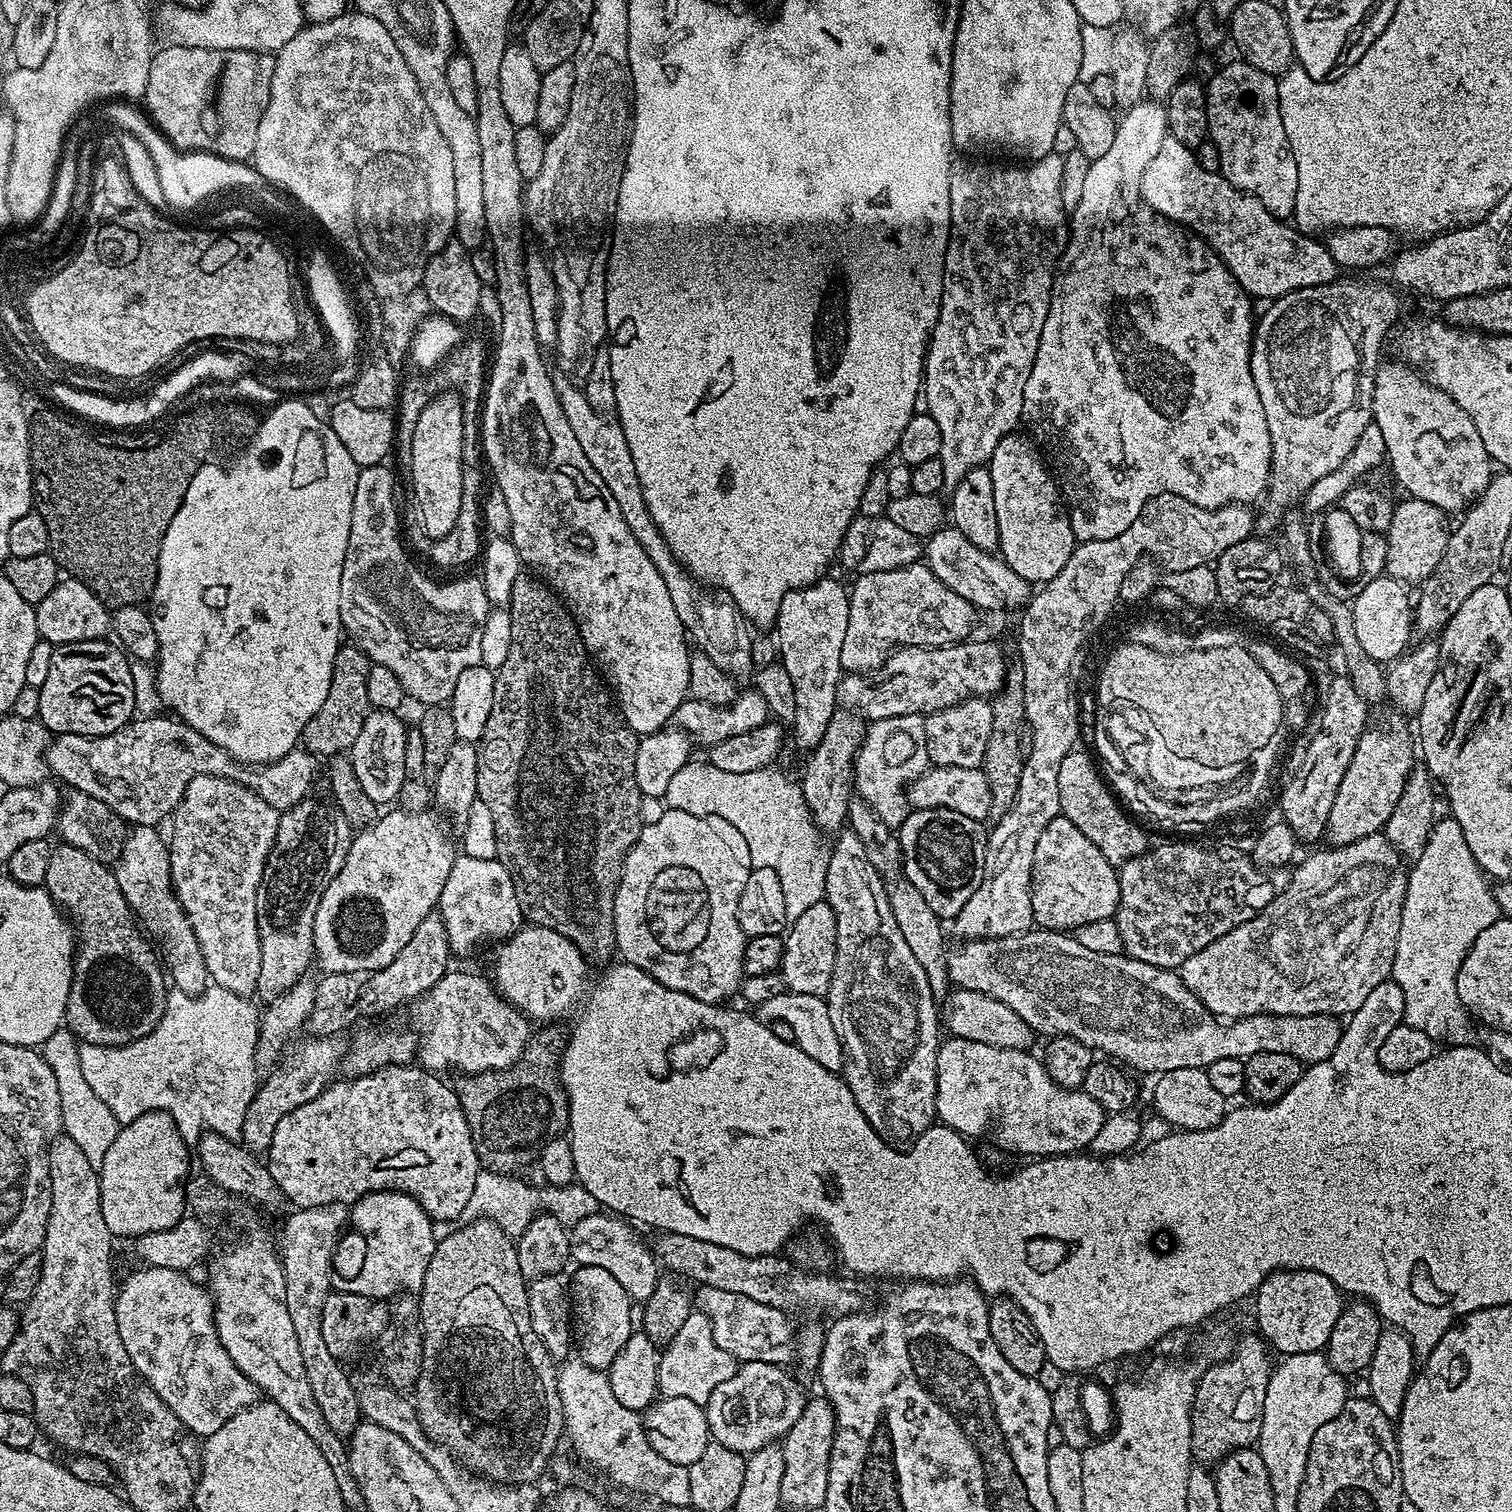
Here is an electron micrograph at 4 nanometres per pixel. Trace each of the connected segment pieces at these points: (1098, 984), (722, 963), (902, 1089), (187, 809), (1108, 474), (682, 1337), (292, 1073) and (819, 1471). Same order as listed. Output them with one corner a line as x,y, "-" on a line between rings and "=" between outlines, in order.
1029,930
1020,932
1016,936
991,936
985,940
964,940
953,952
951,949
947,953
947,958
948,979
957,989
965,988
966,990
980,991
982,994
989,995
990,998
1004,1002
1007,1007
1014,1010
1014,1013
1027,1022
1033,1033
1048,1032
1049,1037
1073,1036
1078,1038
1078,1042
1090,1046
1093,1053
1103,1054
1129,1069
1137,1068
1140,1072
1161,1074
1187,1067
1207,1069
1210,1062
1219,1062
1222,1058
1238,1058
1247,1061
1250,1056
1262,1051
1278,1051
1279,1053
1293,1055
1304,1066
1317,1064
1326,1058
1330,1058
1330,1054
1334,1054
1334,1046
1338,1046
1342,1031
1341,1021
1335,1016
1247,1016
1241,1020
1221,1022
1214,1018
1212,1013
1204,1010
1199,998
1181,982
1179,971
1162,969
1147,962
1136,961
1133,957
1125,954
1098,954
1098,950
1086,950
1086,946
1082,946
1073,935
1064,930
=
668,808
657,820
652,820
640,829
640,837
632,843
632,848
626,854
624,865
620,871
620,881
614,894
614,934
616,935
616,952
621,956
623,963
638,966
643,972
649,972
654,979
662,982
670,990
678,990
690,994
707,1004
720,1004
727,996
736,996
744,980
744,946
746,935
739,924
739,898
743,887
746,886
747,876
753,870
750,850
746,847
746,838
726,822
726,818
717,816
699,816
690,814
686,810
=
845,830
833,844
830,844
824,894
828,904
834,910
834,918
836,919
836,961
826,999
830,1010
830,1022
834,1022
834,1031
838,1033
838,1042
842,1042
842,1050
844,1051
842,1075
854,1094
854,1102
858,1102
858,1110
862,1110
862,1114
866,1114
866,1122
870,1122
870,1126
874,1126
874,1130
879,1136
889,1142
911,1142
922,1135
926,1129
931,1128
937,1119
935,1106
936,1052
942,1043
942,1035
940,1036
942,1024
939,1019
936,1021
937,1001
928,985
926,970
922,970
922,966
918,962
918,958
914,958
906,938
902,938
902,930
898,930
898,922
894,920
894,910
890,908
888,895
884,889
882,873
870,864
866,856
866,849
859,840
858,834
851,830
=
196,776
194,782
186,786
182,802
170,817
172,840
170,836
168,857
173,889
198,938
198,946
208,967
211,983
240,996
251,997
258,986
258,969
262,966
256,909
258,886
262,882
266,858
278,834
279,821
280,813
276,808
270,806
270,802
258,798
254,790
246,790
246,786
230,782
230,778
213,776
=
1145,98
1119,117
1110,150
1106,150
1102,158
1091,161
1078,206
1070,214
1068,243
1064,245
1056,274
1052,278
1050,306
1046,322
1042,322
1038,354
1034,358
1030,378
1026,378
1026,386
1022,390
1020,418
1023,427
1050,461
1051,471
1058,481
1066,505
1066,515
1073,526
1073,534
1080,542
1118,538
1118,534
1125,532
1140,517
1140,513
1148,507
1149,500
1165,494
1181,496
1186,498
1186,502
1194,502
1194,506
1203,508
1225,508
1228,504
1251,505
1252,500
1259,501
1267,493
1268,478
1272,475
1270,430
1266,426
1266,410
1262,410
1262,398
1258,398
1258,386
1254,386
1252,373
1253,297
1245,292
1220,255
1205,240
1181,225
1157,216
1151,208
1142,206
1142,174
1150,162
1158,158
1158,150
1166,139
1169,139
1168,119
1163,103
=
694,1310
660,1353
660,1371
657,1374
659,1395
690,1398
690,1402
707,1405
710,1394
714,1394
714,1390
718,1390
726,1378
734,1378
737,1367
736,1357
726,1354
726,1350
714,1342
712,1319
707,1313
=
316,1036
311,1039
298,1045
285,1060
283,1057
279,1061
275,1070
269,1071
263,1077
255,1098
246,1110
245,1122
242,1123
240,1140
243,1147
250,1152
267,1153
278,1122
282,1122
282,1118
286,1118
290,1110
298,1110
298,1106
310,1102
310,1098
318,1098
318,1094
332,1078
332,1071
338,1068
338,1061
341,1059
339,1039
330,1036
=
823,1395
809,1399
802,1410
802,1418
790,1426
782,1438
782,1490
780,1503
788,1508
823,1509
826,1498
826,1482
830,1482
830,1450
836,1433
836,1419
832,1404

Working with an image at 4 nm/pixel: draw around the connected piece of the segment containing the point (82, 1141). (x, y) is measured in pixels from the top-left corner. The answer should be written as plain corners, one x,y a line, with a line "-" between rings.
61,1026
57,1032
50,1034
50,1038
46,1038
42,1055
50,1070
54,1070
54,1078
58,1078
58,1098
62,1098
64,1115
63,1131
70,1138
74,1138
82,1154
86,1154
86,1162
90,1162
92,1168
99,1169
106,1156
106,1150
113,1145
122,1124
116,1120
110,1107
94,1094
93,1087
87,1085
79,1061
80,1046
81,1041
77,1040
75,1034
67,1027

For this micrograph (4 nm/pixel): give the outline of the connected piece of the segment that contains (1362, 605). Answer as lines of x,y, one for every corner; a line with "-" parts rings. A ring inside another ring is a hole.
1383,574
1361,586
1359,594
1351,601
1354,634
1362,650
1381,664
1399,659
1407,651
1410,636
1414,634
1414,606
1406,590
1403,583

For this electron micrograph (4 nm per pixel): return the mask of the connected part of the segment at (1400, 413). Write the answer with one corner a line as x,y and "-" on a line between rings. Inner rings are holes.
1388,362
1381,363
1380,367
1376,369
1376,381
1374,382
1374,394
1372,395
1372,418
1379,429
1382,430
1386,464
1387,467
1392,467
1393,478
1405,488
1405,493
1409,497
1421,499
1422,502
1430,502
1431,505
1440,507
1447,514
1453,514
1453,512
1460,514
1479,497
1481,492
1486,490
1486,486
1492,481
1494,461
1488,455
1486,446
1482,446
1482,434
1478,434
1478,426
1474,426
1474,422
1470,422
1470,414
1466,414
1466,410
1462,410
1462,406
1458,406
1448,394
1429,384
1427,379
1417,369
1416,372
1412,368
1407,368
1404,364
1388,364

